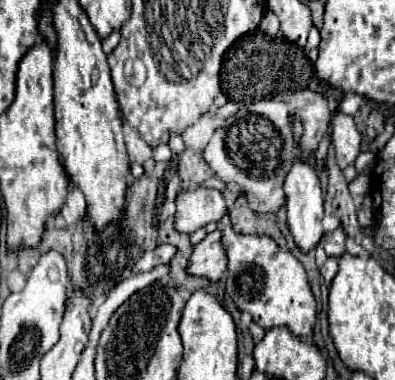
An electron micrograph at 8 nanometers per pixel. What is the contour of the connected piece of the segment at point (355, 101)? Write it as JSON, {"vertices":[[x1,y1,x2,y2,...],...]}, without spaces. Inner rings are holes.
{"vertices":[[346,93,346,97,342,99,342,103,338,105,340,111,346,111,346,115,354,115,362,105,366,105,366,97,358,95,358,93]]}

